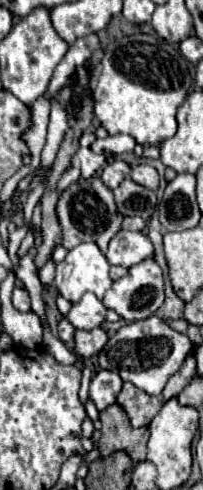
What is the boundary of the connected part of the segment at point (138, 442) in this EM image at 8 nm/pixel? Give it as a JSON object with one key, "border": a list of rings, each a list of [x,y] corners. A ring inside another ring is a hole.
{"border":[[[111,404],[107,410],[101,412],[101,440],[97,442],[97,448],[101,456],[109,456],[111,452],[123,450],[131,456],[133,462],[143,462],[147,454],[147,440],[149,430],[147,428],[133,428],[129,424],[129,418],[125,410],[119,404]]]}

